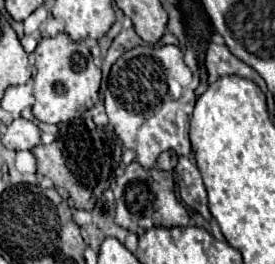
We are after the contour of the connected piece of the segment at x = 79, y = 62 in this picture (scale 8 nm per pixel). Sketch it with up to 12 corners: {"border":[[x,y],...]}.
{"border":[[67,33],[35,49],[33,115],[81,117],[99,101],[101,69]]}

